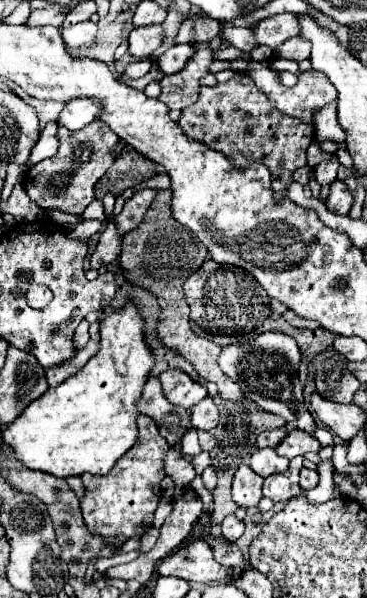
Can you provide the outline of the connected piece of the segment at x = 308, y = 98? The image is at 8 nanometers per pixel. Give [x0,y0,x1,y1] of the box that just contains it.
[247,63,337,123]

